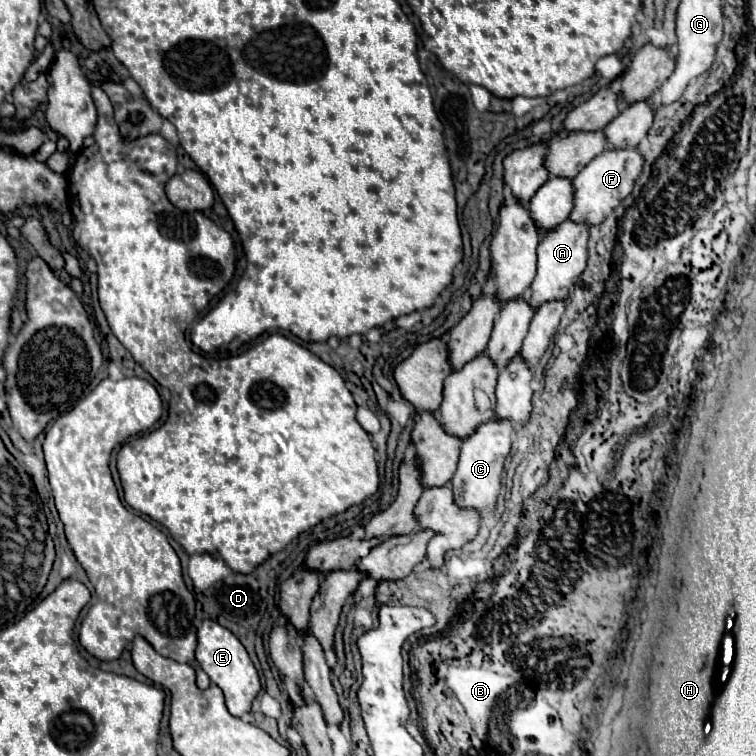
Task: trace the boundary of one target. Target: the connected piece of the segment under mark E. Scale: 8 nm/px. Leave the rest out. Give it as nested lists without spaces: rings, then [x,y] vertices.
[[[213,620],[203,622],[203,626],[197,632],[197,638],[199,638],[199,642],[197,642],[197,662],[207,672],[211,682],[215,682],[223,690],[229,712],[233,716],[241,718],[243,714],[247,714],[251,710],[255,696],[261,690],[257,670],[255,670],[245,646],[237,640],[237,636],[233,636],[227,628],[219,626]]]

